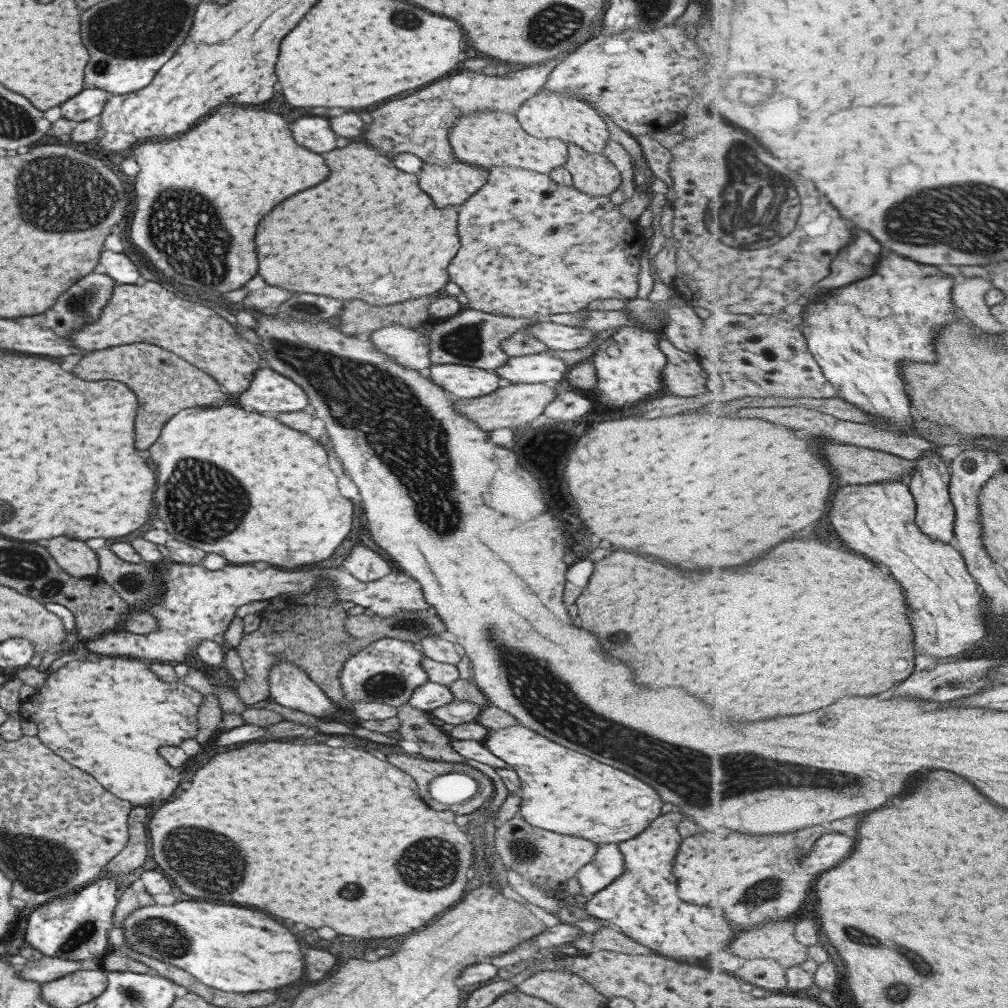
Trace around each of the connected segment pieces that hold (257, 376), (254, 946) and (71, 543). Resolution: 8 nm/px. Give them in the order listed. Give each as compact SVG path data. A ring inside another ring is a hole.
M259 367L238 402L241 408L255 412L293 412L301 411L308 398L290 378L269 367Z
M159 902L159 904L135 909L123 924L121 930L112 927L108 931L110 949L119 946L123 939L133 952L179 967L195 977L197 981L207 984L212 989L222 990L224 993L275 990L293 984L303 976L303 968L305 968L303 950L297 944L297 938L279 922L275 922L271 916L257 910L205 904L205 902L177 902L177 904L171 902L171 906Z
M63 536L47 540L47 552L59 568L75 578L85 578L96 574L98 560L93 550L89 550L79 540L67 540Z

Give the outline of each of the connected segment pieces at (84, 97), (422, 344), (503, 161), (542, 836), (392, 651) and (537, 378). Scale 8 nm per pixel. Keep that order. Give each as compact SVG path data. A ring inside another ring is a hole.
M87 88L59 106L60 116L76 123L90 119L102 112L109 96L112 95L100 88Z
M390 325L370 335L372 346L399 366L424 371L430 366L428 338L416 328Z
M475 110L461 114L448 130L448 141L457 161L486 170L491 166L514 166L548 175L552 168L562 166L567 158L565 142L558 138L535 138L519 126L513 114L499 110Z
M511 818L496 828L493 840L499 862L504 868L517 872L522 878L537 884L541 890L555 890L557 884L575 877L582 866L591 862L597 847L583 838L539 830L535 826L529 826L521 818Z
M395 638L370 640L359 652L350 656L340 668L339 687L345 701L375 702L401 707L408 702L417 686L428 682L427 673L420 666L423 654L415 643Z
M543 352L509 357L492 372L506 384L535 384L562 381L568 370L563 360Z

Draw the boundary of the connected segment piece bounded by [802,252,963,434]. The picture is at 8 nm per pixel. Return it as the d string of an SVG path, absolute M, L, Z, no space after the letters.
M895 252L883 256L876 270L871 278L865 278L857 284L849 284L839 290L813 297L807 306L803 306L802 331L826 377L838 388L839 397L855 404L865 414L881 417L884 424L909 434L915 420L911 416L911 400L901 378L901 362L937 360L935 342L939 332L943 332L947 325L963 319L963 313L952 301L952 288L956 285L957 278L937 266L923 266Z

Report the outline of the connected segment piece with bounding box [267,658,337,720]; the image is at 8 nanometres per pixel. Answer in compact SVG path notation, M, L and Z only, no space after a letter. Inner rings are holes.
M282 658L272 665L267 673L267 680L269 697L282 707L315 716L320 720L337 711L336 706L329 700L330 698L327 698L300 668L289 664Z

